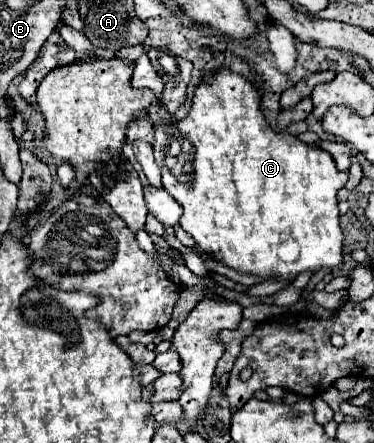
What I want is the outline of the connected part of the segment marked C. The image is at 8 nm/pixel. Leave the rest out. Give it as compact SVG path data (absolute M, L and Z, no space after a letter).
M221 67L215 73L203 73L201 83L195 89L195 97L193 97L193 107L189 111L189 115L181 121L167 121L157 125L155 131L155 141L153 141L153 153L155 153L155 161L163 173L163 187L167 189L167 193L171 193L171 197L175 197L181 205L183 205L183 215L181 215L181 227L193 235L193 239L199 243L199 247L203 251L211 251L213 259L241 271L241 273L255 273L261 279L295 279L299 273L303 271L317 271L321 267L339 267L343 263L343 231L339 227L339 207L337 207L337 191L341 187L345 187L349 175L339 171L335 167L333 157L319 149L317 145L307 145L303 143L297 135L287 133L287 131L277 131L273 129L263 111L261 111L261 93L257 91L255 83L251 83L249 79L245 79L239 73L233 73L229 67Z

